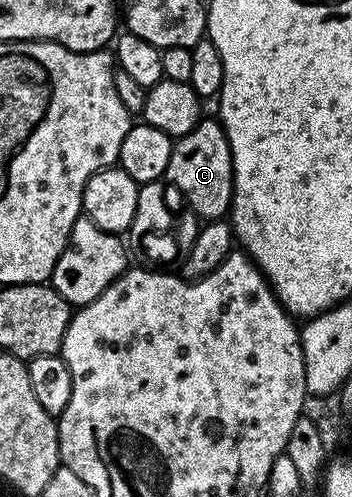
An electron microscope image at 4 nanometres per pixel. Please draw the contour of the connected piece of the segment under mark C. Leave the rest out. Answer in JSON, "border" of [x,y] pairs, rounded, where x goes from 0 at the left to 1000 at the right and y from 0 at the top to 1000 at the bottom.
{"border":[[[571,239],[528,272],[497,278],[466,356],[523,394],[526,414],[582,447],[622,445],[656,423],[659,306],[622,241]]]}

